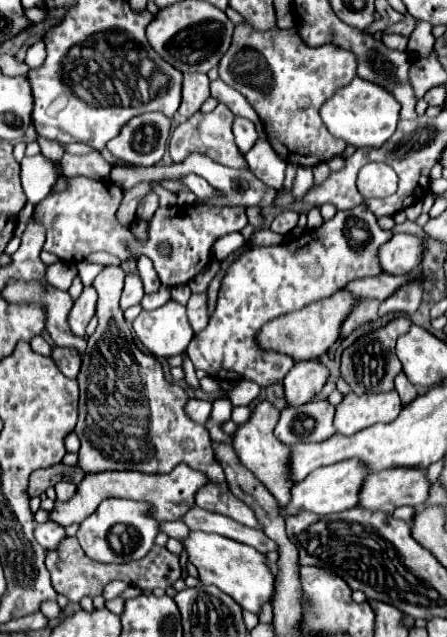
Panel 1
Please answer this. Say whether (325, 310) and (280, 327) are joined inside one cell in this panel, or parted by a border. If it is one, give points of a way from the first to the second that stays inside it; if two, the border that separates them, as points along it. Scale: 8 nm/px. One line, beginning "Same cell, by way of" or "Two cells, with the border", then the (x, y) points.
Same cell, by way of (325, 327)

